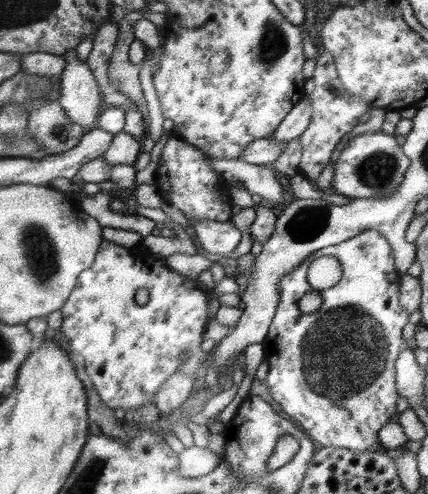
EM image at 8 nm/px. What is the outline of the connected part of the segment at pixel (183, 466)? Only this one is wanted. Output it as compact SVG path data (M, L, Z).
M193 445L179 454L178 471L182 477L196 478L210 474L218 465L218 455L210 449Z

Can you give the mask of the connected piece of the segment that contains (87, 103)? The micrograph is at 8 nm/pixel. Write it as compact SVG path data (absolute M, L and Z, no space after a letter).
M68 49L63 56L66 65L59 78L60 98L57 102L72 122L88 131L97 126L98 114L105 107L102 90L87 63L78 59L75 49Z

